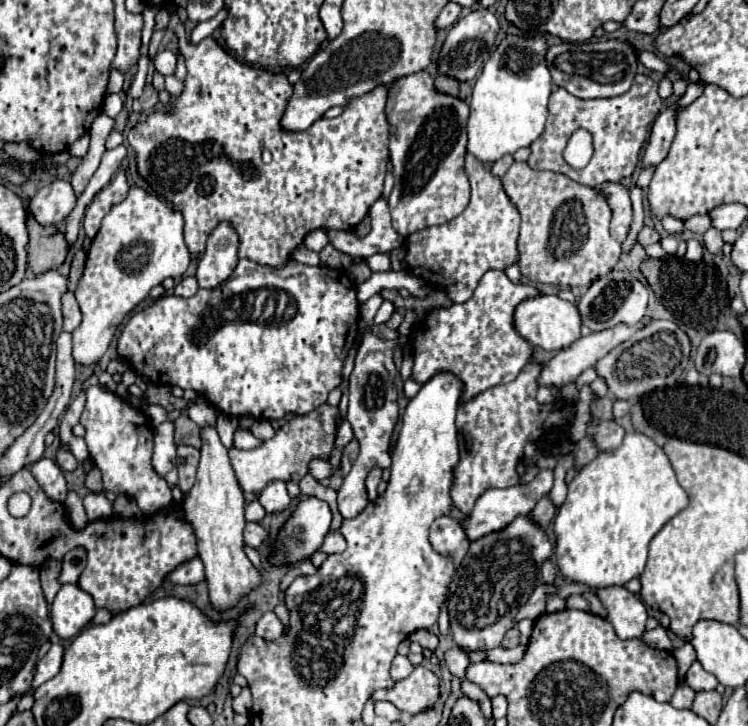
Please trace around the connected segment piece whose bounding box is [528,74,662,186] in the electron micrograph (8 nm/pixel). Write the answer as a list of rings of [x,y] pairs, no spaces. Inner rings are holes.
[[[636,74],[630,90],[616,98],[582,100],[582,98],[574,98],[572,94],[568,94],[568,90],[558,88],[550,96],[550,104],[548,104],[550,120],[546,122],[546,130],[530,146],[532,154],[528,158],[528,166],[536,170],[560,172],[584,186],[596,186],[606,180],[620,182],[622,178],[632,176],[640,160],[642,146],[648,140],[648,130],[652,128],[652,122],[660,114],[660,108],[662,108],[662,100],[658,96],[658,82],[654,82],[646,74]],[[578,128],[588,130],[594,138],[594,154],[590,162],[586,164],[586,168],[582,170],[574,170],[562,156],[564,146],[568,144],[570,136]]]

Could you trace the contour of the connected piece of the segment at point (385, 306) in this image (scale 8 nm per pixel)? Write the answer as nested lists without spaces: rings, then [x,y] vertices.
[[[384,300],[382,302],[382,306],[380,306],[380,310],[376,312],[376,318],[374,318],[374,322],[376,324],[382,324],[382,322],[388,322],[390,318],[392,318],[392,314],[396,312],[396,306],[390,302],[390,300]]]

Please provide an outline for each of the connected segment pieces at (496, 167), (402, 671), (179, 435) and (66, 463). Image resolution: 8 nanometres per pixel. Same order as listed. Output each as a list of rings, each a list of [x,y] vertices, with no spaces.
[[[504,156],[504,158],[500,158],[498,162],[492,164],[492,174],[498,176],[498,178],[502,178],[508,172],[510,166],[512,166],[512,156]]]
[[[396,656],[394,658],[394,662],[392,662],[392,678],[398,682],[398,680],[404,680],[406,676],[410,676],[410,672],[414,670],[414,666],[412,666],[412,662],[406,658],[406,656]]]
[[[186,414],[176,418],[176,444],[188,444],[200,448],[200,426]]]
[[[58,448],[58,458],[56,458],[56,462],[58,462],[58,466],[62,468],[62,470],[76,470],[78,468],[78,462],[76,462],[76,458],[68,452],[68,450],[64,450],[64,448]]]

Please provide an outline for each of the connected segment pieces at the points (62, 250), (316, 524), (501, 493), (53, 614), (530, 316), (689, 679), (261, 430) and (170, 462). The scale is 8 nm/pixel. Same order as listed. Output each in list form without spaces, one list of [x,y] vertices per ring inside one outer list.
[[[28,216],[28,232],[30,232],[30,244],[28,244],[28,262],[36,276],[54,270],[62,266],[68,254],[68,244],[64,234],[56,230],[56,226],[40,226],[34,218]]]
[[[308,498],[298,504],[290,520],[278,534],[276,554],[270,558],[272,564],[296,564],[308,560],[322,544],[330,528],[330,508],[324,500]]]
[[[540,470],[538,476],[536,476],[532,482],[524,484],[524,486],[510,486],[510,488],[504,488],[504,490],[500,490],[500,488],[490,488],[490,490],[486,490],[486,492],[476,500],[474,508],[470,510],[470,514],[464,514],[462,510],[458,510],[456,520],[458,520],[460,526],[464,528],[466,536],[468,536],[470,540],[476,540],[476,538],[486,536],[486,534],[490,534],[490,532],[494,532],[494,530],[502,530],[502,528],[504,528],[506,524],[510,524],[518,514],[528,514],[528,512],[532,512],[534,506],[536,506],[536,502],[538,502],[544,494],[548,494],[548,492],[552,490],[552,484],[554,484],[552,470]]]
[[[64,584],[50,606],[50,618],[54,632],[60,638],[74,638],[94,618],[96,608],[92,596],[80,590],[76,584]]]
[[[538,296],[538,298],[530,298],[524,300],[522,304],[518,304],[516,312],[514,312],[514,324],[516,330],[534,346],[540,346],[544,350],[564,350],[568,348],[572,342],[576,342],[582,334],[582,320],[580,320],[580,312],[574,304],[560,300],[558,296]]]
[[[694,662],[694,664],[690,666],[690,670],[686,672],[686,684],[688,684],[692,690],[700,692],[700,690],[714,690],[714,688],[718,686],[718,680],[716,680],[714,674],[706,672],[700,662]]]
[[[265,418],[255,420],[250,430],[256,438],[262,441],[273,438],[276,433],[276,430],[273,428],[271,422]]]
[[[164,422],[154,432],[154,456],[152,466],[154,470],[170,484],[174,486],[178,482],[178,470],[176,470],[176,444],[174,444],[174,422]]]

